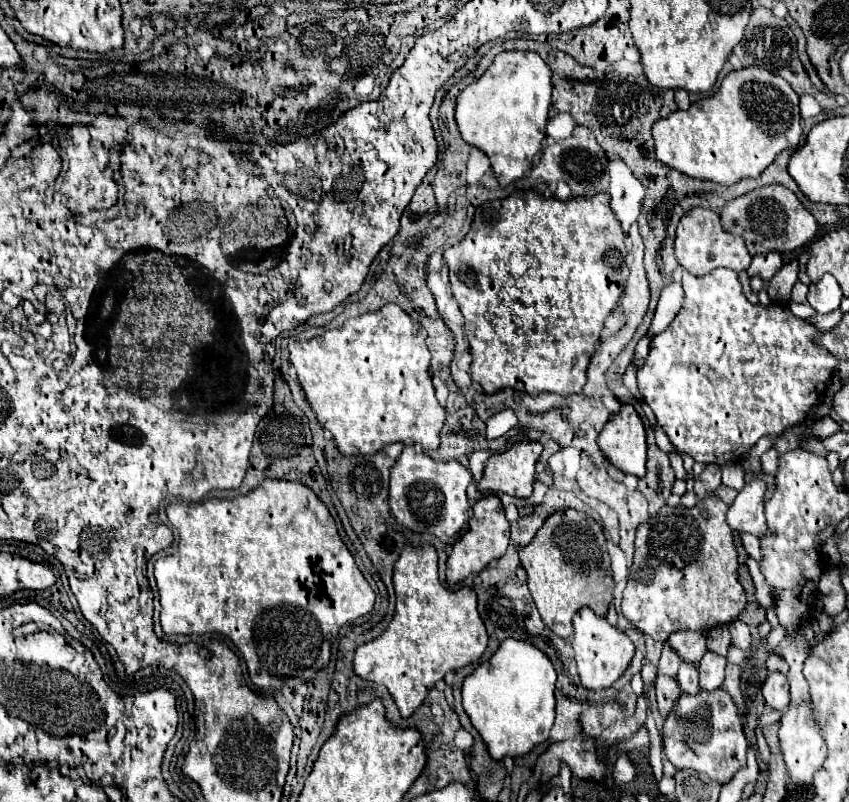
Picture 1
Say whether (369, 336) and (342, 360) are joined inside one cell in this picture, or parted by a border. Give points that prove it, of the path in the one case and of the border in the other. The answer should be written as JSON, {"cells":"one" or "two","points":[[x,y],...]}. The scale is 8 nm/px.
{"cells":"one","points":[[353,347]]}

